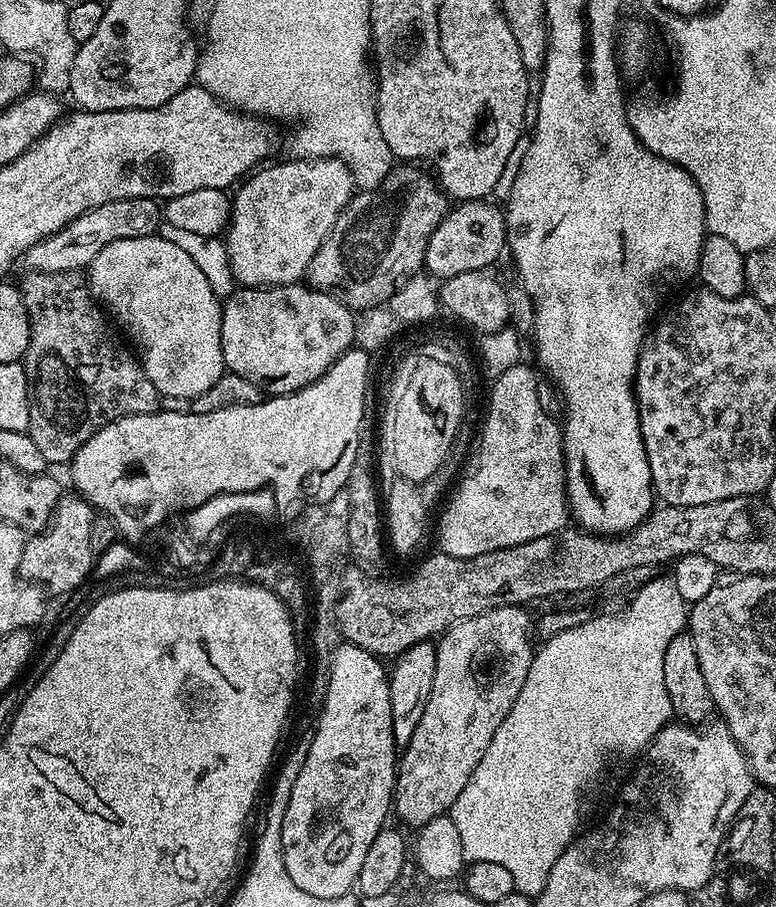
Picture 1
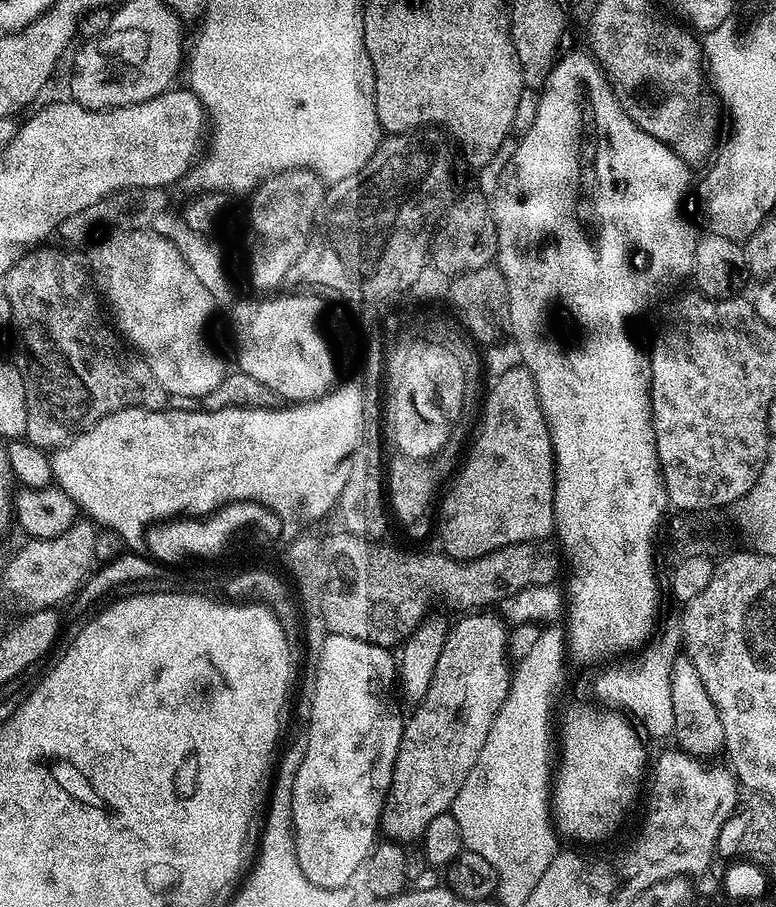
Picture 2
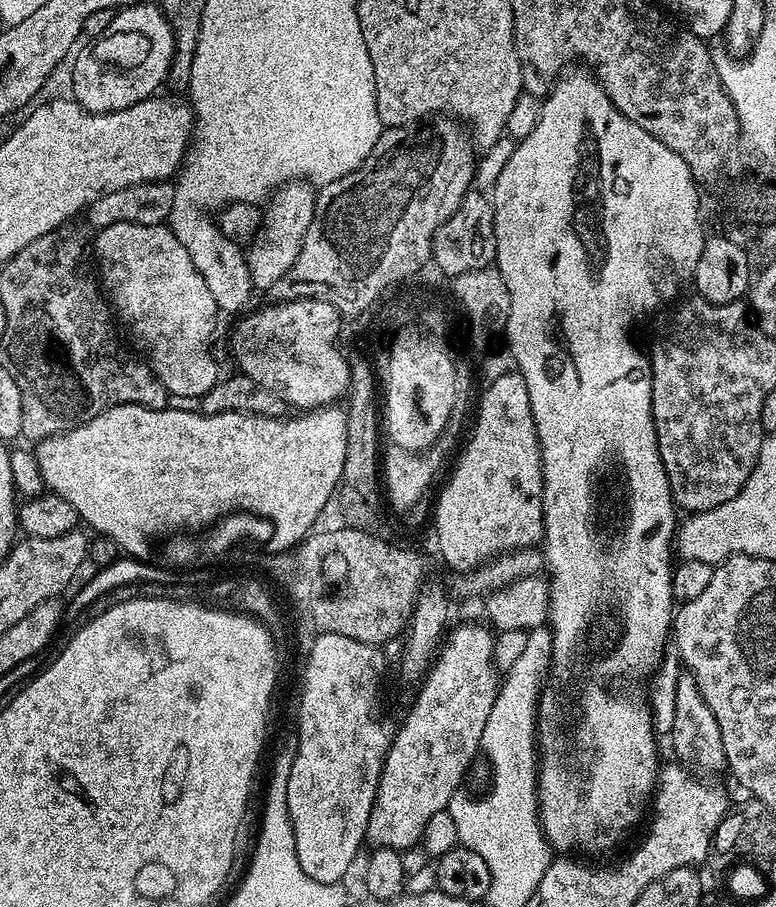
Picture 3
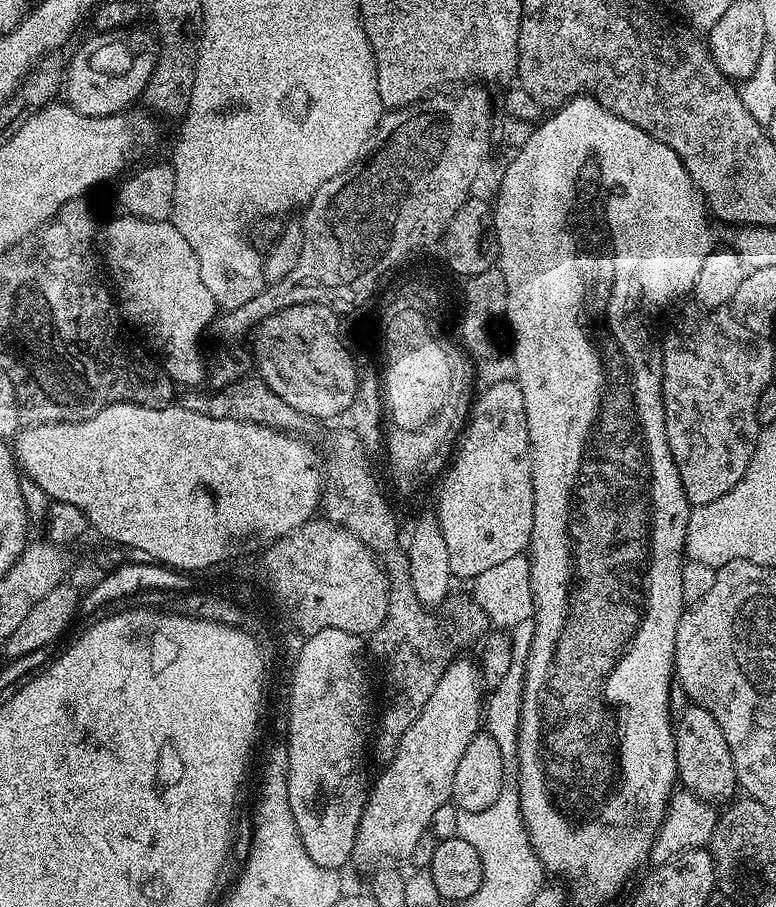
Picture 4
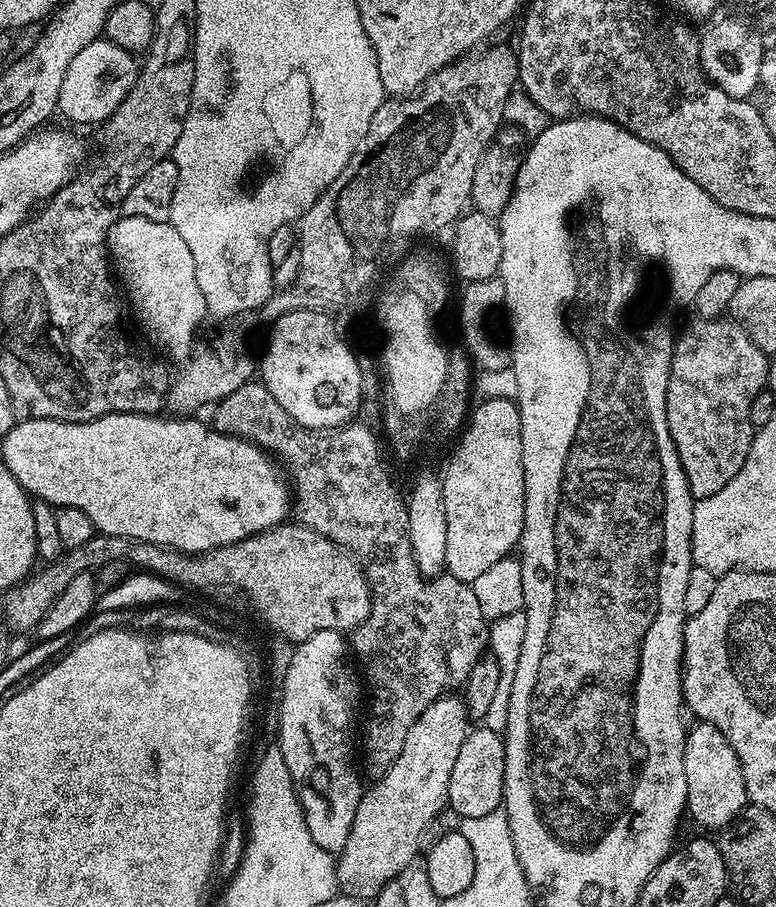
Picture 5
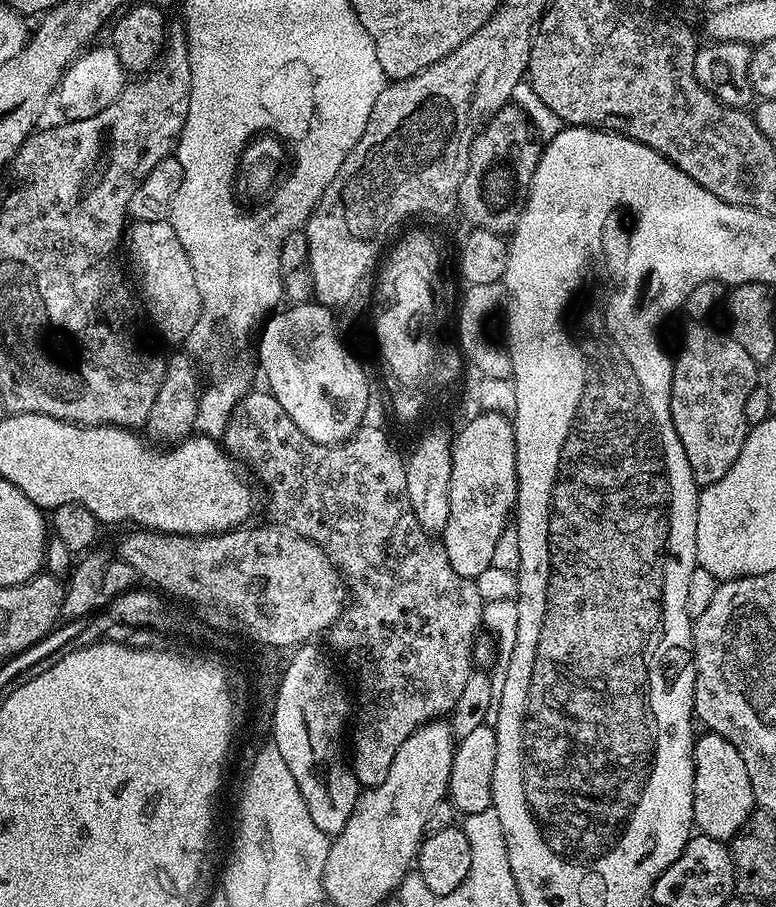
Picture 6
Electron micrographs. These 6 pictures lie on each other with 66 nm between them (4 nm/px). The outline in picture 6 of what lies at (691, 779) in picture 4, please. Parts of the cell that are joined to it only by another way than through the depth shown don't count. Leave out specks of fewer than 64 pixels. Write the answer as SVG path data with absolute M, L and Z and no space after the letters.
M705 731L704 737L695 741L694 758L694 810L692 819L703 835L731 841L746 818L757 807L754 790L750 786L750 774L746 774L746 762L742 762L738 750L726 742L717 732Z

